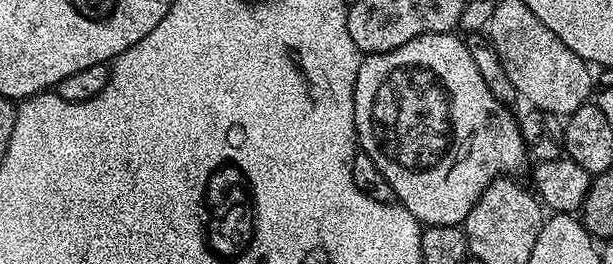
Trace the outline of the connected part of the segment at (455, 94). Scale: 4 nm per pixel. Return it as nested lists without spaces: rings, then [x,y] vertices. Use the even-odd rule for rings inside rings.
[[[445,33],[443,35],[419,35],[414,37],[414,41],[406,41],[406,45],[398,45],[398,49],[387,51],[386,53],[378,53],[377,55],[364,55],[360,60],[360,68],[358,69],[358,77],[354,85],[354,125],[356,126],[356,137],[358,140],[359,150],[366,152],[370,157],[370,161],[374,161],[374,165],[378,165],[378,169],[382,169],[382,177],[386,177],[386,181],[390,181],[390,185],[394,189],[396,198],[400,206],[406,208],[414,218],[420,220],[421,224],[432,226],[457,226],[463,224],[464,218],[470,213],[470,209],[474,209],[474,205],[480,200],[480,194],[485,191],[495,179],[501,177],[512,177],[517,173],[516,170],[523,165],[524,162],[529,162],[530,156],[528,150],[524,148],[522,141],[522,133],[517,116],[511,115],[509,108],[498,101],[498,97],[494,97],[494,93],[490,93],[490,89],[486,89],[486,81],[482,81],[482,73],[478,73],[478,65],[474,65],[474,57],[470,57],[470,49],[467,42],[459,34]]]

